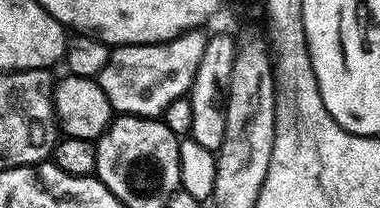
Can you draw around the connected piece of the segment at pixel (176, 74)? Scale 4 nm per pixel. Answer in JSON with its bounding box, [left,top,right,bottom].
[95,27,209,119]

